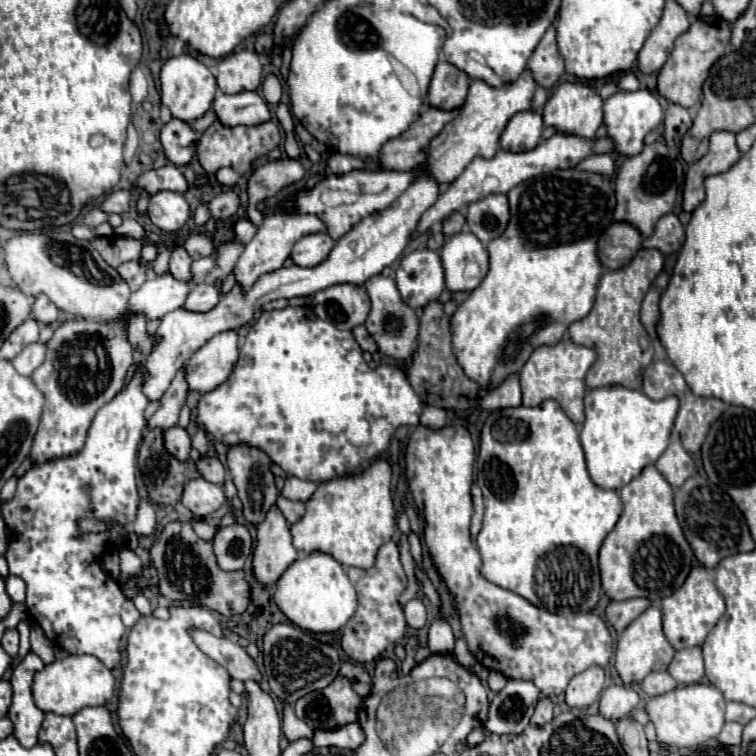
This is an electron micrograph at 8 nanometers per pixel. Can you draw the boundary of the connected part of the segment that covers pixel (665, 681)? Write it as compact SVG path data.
M650 672L642 682L642 690L648 696L658 696L658 694L670 692L674 688L678 688L678 682L668 672Z

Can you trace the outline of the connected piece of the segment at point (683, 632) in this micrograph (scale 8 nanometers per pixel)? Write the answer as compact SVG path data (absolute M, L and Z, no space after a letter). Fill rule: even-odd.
M694 566L690 570L690 576L686 578L686 584L682 584L682 588L678 588L678 592L674 592L666 600L662 600L664 636L668 638L668 642L672 644L674 650L700 646L722 614L724 614L724 600L714 584L714 572L710 572L704 566Z

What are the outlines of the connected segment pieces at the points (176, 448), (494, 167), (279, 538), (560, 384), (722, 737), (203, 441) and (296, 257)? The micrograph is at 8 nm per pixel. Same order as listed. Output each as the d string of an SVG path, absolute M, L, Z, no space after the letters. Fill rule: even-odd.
M172 426L164 432L164 448L178 460L188 460L190 454L190 436L184 428Z
M556 132L552 138L548 138L546 142L538 144L534 150L528 150L528 152L504 152L504 150L498 150L494 158L486 160L486 158L474 158L466 170L448 186L448 190L438 198L438 202L422 216L420 224L418 224L418 230L414 232L414 236L426 232L434 222L440 222L444 220L448 214L456 212L460 206L464 204L470 204L470 202L476 202L476 200L482 200L490 194L506 194L508 190L512 190L514 186L518 186L520 182L532 178L532 176L538 176L538 174L544 174L544 172L550 172L550 170L558 170L558 168L574 168L584 156L592 154L592 152L600 152L600 154L612 154L614 158L618 158L618 154L614 154L614 144L610 138L600 138L600 140L584 140L584 138L578 138L578 136L564 136L560 132Z
M272 506L266 520L258 526L256 548L252 556L252 574L256 582L272 584L296 558L298 552L292 546L290 528L280 510Z
M570 338L560 340L556 346L540 346L532 352L524 368L520 370L520 386L522 386L522 406L538 406L544 400L556 400L560 408L566 412L566 416L574 424L584 422L584 376L592 362L596 360L596 352L574 344Z
M728 722L728 724L724 724L722 732L718 734L718 742L726 744L726 746L734 746L734 744L740 744L740 736L742 736L742 724Z
M198 430L198 432L192 436L192 448L196 448L202 456L208 452L208 438L206 438L206 432L204 432L204 430Z
M316 232L298 240L298 244L294 244L290 258L296 266L312 268L324 262L332 248L334 248L334 240L326 232Z

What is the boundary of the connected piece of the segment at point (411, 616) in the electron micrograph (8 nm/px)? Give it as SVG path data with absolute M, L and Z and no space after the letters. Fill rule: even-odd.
M418 598L410 600L410 602L404 606L404 614L406 614L408 626L414 628L414 630L420 630L420 628L426 624L426 608L424 608L424 604L422 604Z

